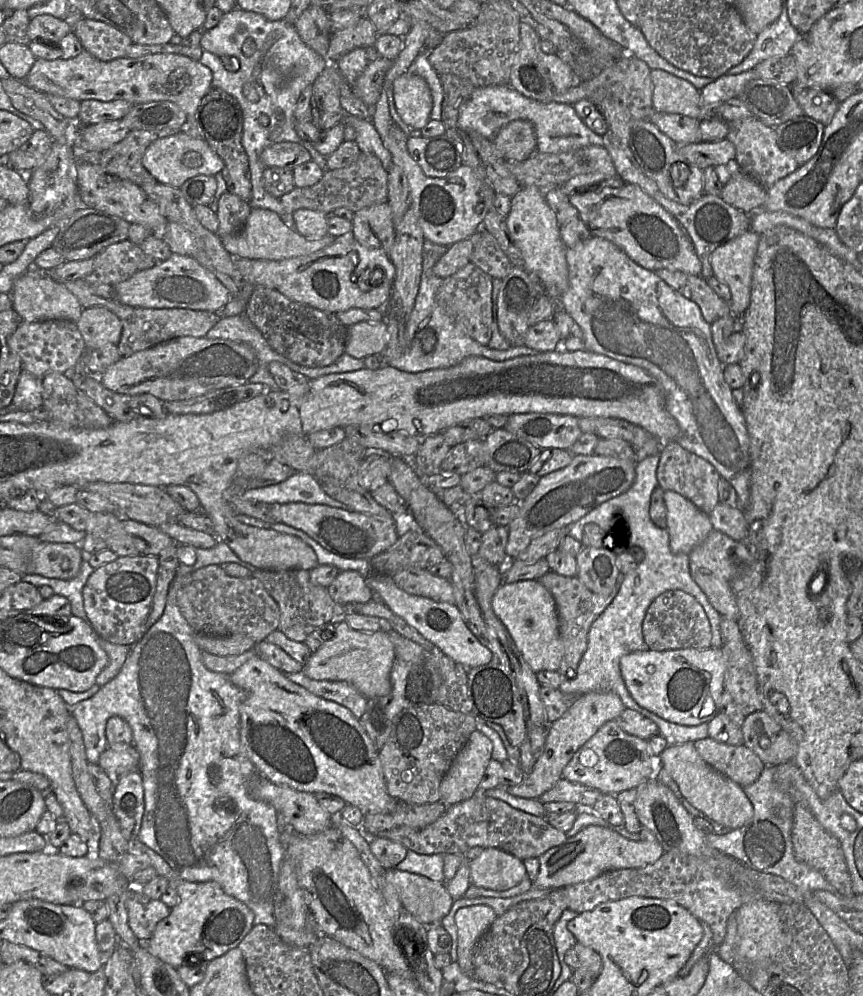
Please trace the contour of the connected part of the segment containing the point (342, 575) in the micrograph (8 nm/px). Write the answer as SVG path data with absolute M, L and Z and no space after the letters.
M353 570L341 571L327 589L331 598L343 605L366 603L373 595L365 578Z

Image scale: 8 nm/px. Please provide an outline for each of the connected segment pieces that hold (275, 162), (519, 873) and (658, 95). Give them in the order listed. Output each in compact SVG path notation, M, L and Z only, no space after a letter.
M289 141L269 145L262 151L260 159L265 168L289 170L312 161L309 151L302 144Z
M493 847L469 861L469 868L473 885L495 891L509 890L527 877L523 860Z
M652 70L653 107L656 112L679 114L698 120L708 117L702 107L700 90L687 80L664 70Z

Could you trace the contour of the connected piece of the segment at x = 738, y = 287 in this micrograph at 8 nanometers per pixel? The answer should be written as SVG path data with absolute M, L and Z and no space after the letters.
M748 230L716 248L709 256L713 276L730 289L731 312L739 321L750 303L759 238L760 234Z

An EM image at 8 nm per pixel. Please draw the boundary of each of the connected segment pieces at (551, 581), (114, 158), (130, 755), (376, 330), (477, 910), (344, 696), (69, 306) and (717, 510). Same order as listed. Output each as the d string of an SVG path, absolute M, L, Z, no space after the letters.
M549 571L539 581L552 594L558 613L559 630L564 645L564 655L558 672L572 679L587 649L588 632L592 623L603 613L615 598L624 574L620 574L612 592L608 595L598 594L589 590L577 577L568 577Z
M181 129L130 130L127 136L100 155L98 165L112 176L142 186L156 184L156 179L145 169L142 157L156 139L178 133Z
M113 744L103 751L97 764L112 780L139 770L140 755L133 744Z
M361 321L348 327L345 353L364 359L367 356L381 354L388 342L388 325L382 321Z
M478 905L459 909L454 917L458 931L457 963L469 977L474 977L472 951L497 915L492 908Z
M303 671L286 675L289 680L311 693L346 707L358 720L365 712L368 699L345 681L314 680L306 676Z
M29 270L19 276L12 287L12 308L24 322L69 320L77 322L82 314L78 298L63 283L57 282L41 271Z
M717 503L708 514L713 530L719 531L735 541L740 541L747 535L747 524L744 510L736 506Z

